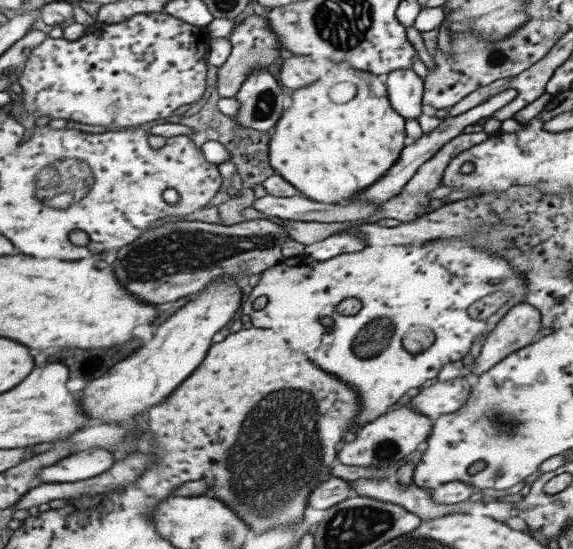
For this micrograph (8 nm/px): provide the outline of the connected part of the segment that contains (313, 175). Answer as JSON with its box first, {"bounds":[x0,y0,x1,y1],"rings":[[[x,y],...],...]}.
{"bounds":[268,65,404,204],"rings":[[[341,65],[341,76],[355,84],[355,96],[349,102],[335,104],[329,100],[329,86],[333,82],[317,80],[304,87],[292,90],[291,104],[287,107],[271,129],[268,144],[269,166],[276,175],[286,180],[306,199],[323,204],[333,204],[352,199],[358,192],[380,179],[399,158],[403,146],[404,119],[394,112],[389,105],[386,94],[386,75],[376,75],[351,66]]]}

